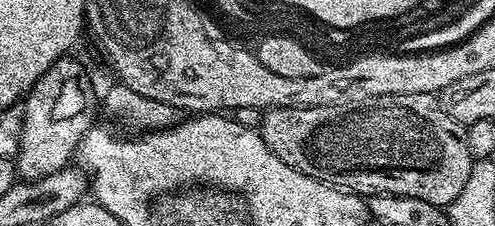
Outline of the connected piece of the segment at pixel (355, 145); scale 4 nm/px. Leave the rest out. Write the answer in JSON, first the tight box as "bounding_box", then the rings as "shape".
{"bounding_box":[261,93,475,207],"shape":[[[432,93],[423,95],[375,95],[362,101],[327,107],[279,107],[261,115],[261,138],[287,167],[319,179],[325,185],[336,185],[366,198],[379,195],[403,195],[423,199],[432,205],[448,207],[466,186],[475,160],[467,143],[466,126],[459,124],[441,106]]]}

